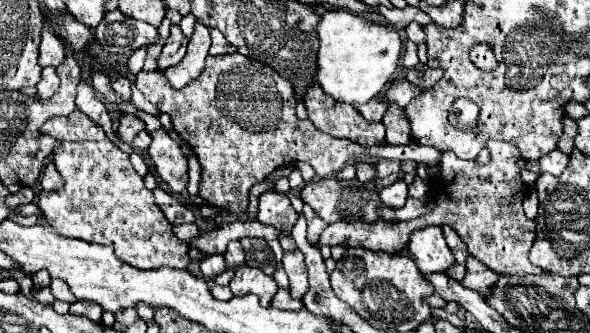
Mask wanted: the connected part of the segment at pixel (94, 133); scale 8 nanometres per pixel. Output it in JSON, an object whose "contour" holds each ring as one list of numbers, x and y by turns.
{"contour":[[73,112,65,120,67,122,45,122,45,126,41,126,41,130,49,136,55,136,61,140,71,140,71,142,105,138,105,132,95,122,77,122,77,120,83,120,81,112]]}

